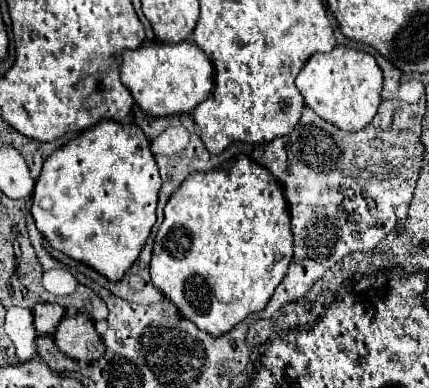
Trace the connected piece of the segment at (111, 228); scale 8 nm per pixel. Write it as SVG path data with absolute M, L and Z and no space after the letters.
M101 119L97 125L57 149L57 153L45 161L41 177L35 183L31 213L37 229L51 243L51 247L63 251L75 261L93 267L109 281L119 281L139 257L151 227L155 225L159 189L159 167L151 153L151 143L147 141L141 127L133 123L123 125L117 121Z

